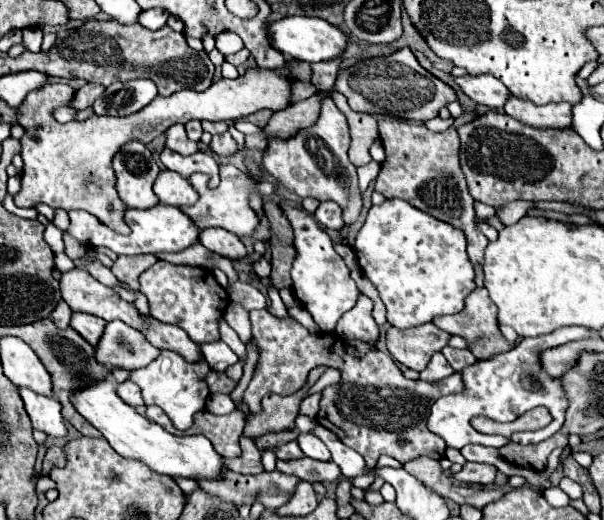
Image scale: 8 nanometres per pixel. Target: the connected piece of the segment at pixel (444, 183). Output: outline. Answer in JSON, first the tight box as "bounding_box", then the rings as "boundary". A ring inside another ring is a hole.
{"bounding_box":[376,116,488,264],"boundary":[[[392,116],[378,120],[380,140],[386,160],[380,164],[376,178],[376,192],[384,198],[402,198],[418,210],[460,228],[468,240],[468,258],[472,264],[482,264],[482,252],[488,238],[476,226],[474,198],[468,192],[464,172],[460,168],[460,138],[458,130],[450,126],[446,132],[430,132],[424,123]]]}

